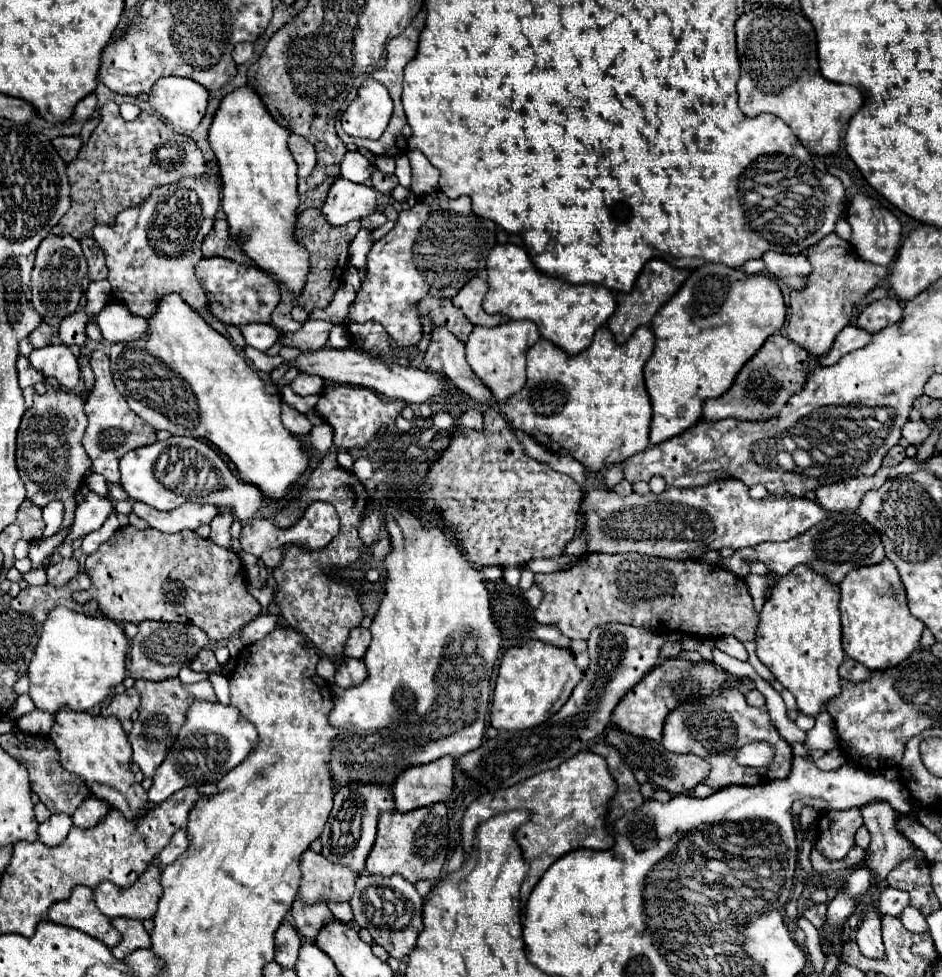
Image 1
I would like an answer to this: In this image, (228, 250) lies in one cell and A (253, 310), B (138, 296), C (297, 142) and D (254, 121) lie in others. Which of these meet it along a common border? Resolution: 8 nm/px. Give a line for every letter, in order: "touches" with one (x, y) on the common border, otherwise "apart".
A: touches (229, 259)
B: touches (204, 238)
C: apart
D: touches (239, 242)

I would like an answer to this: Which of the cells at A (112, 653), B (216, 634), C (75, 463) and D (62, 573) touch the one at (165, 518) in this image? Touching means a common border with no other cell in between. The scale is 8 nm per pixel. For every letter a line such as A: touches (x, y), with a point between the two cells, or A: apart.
A: apart
B: touches (171, 532)
C: apart
D: apart

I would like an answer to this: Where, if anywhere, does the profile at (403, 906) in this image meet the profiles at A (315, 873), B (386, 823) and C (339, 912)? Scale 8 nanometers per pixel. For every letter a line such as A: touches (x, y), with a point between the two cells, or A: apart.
A: touches (354, 888)
B: touches (390, 875)
C: touches (351, 910)

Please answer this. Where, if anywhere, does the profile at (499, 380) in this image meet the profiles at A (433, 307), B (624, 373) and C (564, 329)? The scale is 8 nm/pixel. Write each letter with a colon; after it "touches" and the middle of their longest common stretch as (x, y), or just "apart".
A: touches (469, 334)
B: touches (525, 373)
C: touches (527, 320)

